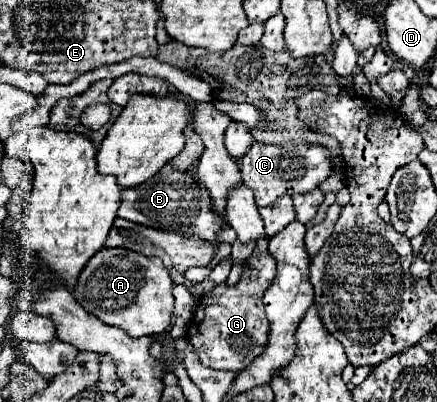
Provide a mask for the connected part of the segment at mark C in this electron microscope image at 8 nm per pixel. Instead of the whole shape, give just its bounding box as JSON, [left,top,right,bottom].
[241,143,331,207]

